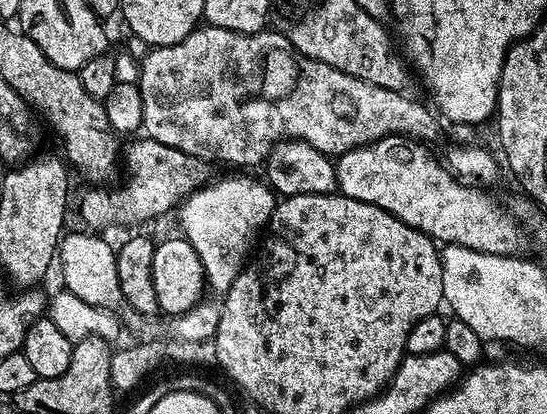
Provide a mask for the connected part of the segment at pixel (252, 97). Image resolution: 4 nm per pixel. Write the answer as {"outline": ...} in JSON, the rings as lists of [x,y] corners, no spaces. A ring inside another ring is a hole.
{"outline":[[[203,24],[180,39],[180,43],[151,48],[140,62],[142,70],[136,76],[140,99],[144,99],[145,136],[202,161],[258,166],[265,162],[277,141],[303,141],[325,157],[337,159],[356,147],[391,135],[405,135],[426,143],[437,139],[439,118],[429,104],[421,105],[405,97],[405,92],[361,81],[336,67],[328,67],[328,63],[308,59],[296,51],[285,32],[270,32],[237,33]]]}

